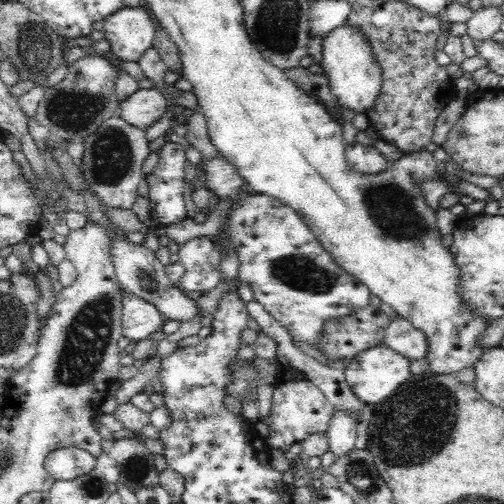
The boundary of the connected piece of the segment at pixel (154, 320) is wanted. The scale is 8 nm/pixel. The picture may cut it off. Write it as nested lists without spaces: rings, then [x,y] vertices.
[[[121,290],[121,301],[123,336],[129,338],[130,342],[139,342],[152,332],[160,331],[166,322],[154,304],[130,291]]]

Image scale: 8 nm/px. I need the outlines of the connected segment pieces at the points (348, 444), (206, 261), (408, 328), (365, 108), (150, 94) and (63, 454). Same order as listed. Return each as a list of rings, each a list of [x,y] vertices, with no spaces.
[[[336,411],[330,426],[326,430],[329,440],[329,451],[334,454],[335,458],[340,458],[348,452],[354,450],[354,441],[356,440],[356,425],[357,420],[344,413]]]
[[[208,237],[189,239],[179,248],[179,262],[184,266],[185,276],[178,288],[185,292],[208,291],[221,283],[218,245]]]
[[[398,316],[390,320],[383,344],[410,360],[422,360],[428,352],[428,341],[424,331]]]
[[[344,22],[342,26],[334,28],[321,42],[321,66],[327,74],[329,87],[336,97],[337,108],[352,110],[354,114],[367,114],[372,111],[376,98],[380,94],[383,72],[373,55],[372,47],[359,28]]]
[[[138,89],[130,96],[126,97],[126,100],[121,101],[117,114],[124,120],[124,122],[142,130],[154,126],[154,121],[161,119],[163,112],[167,109],[168,101],[165,94],[150,89]]]
[[[59,448],[48,453],[43,465],[56,481],[74,480],[95,469],[96,457],[81,448]]]

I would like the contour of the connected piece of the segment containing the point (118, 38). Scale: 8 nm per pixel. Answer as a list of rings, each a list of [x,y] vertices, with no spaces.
[[[143,3],[137,7],[124,6],[103,21],[104,38],[110,42],[115,61],[138,62],[153,46],[156,24]]]

